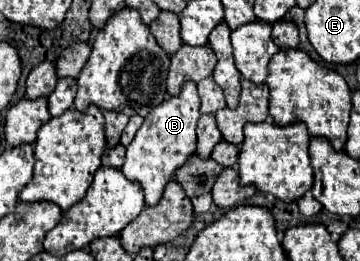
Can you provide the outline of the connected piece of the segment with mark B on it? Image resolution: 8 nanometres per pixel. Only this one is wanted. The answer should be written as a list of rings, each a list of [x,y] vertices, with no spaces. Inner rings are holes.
[[[186,82],[180,96],[164,100],[156,106],[146,118],[140,130],[136,132],[132,144],[126,148],[126,162],[122,166],[122,174],[136,182],[148,206],[156,206],[166,184],[172,180],[174,172],[196,152],[196,122],[200,118],[200,98],[194,82]]]

